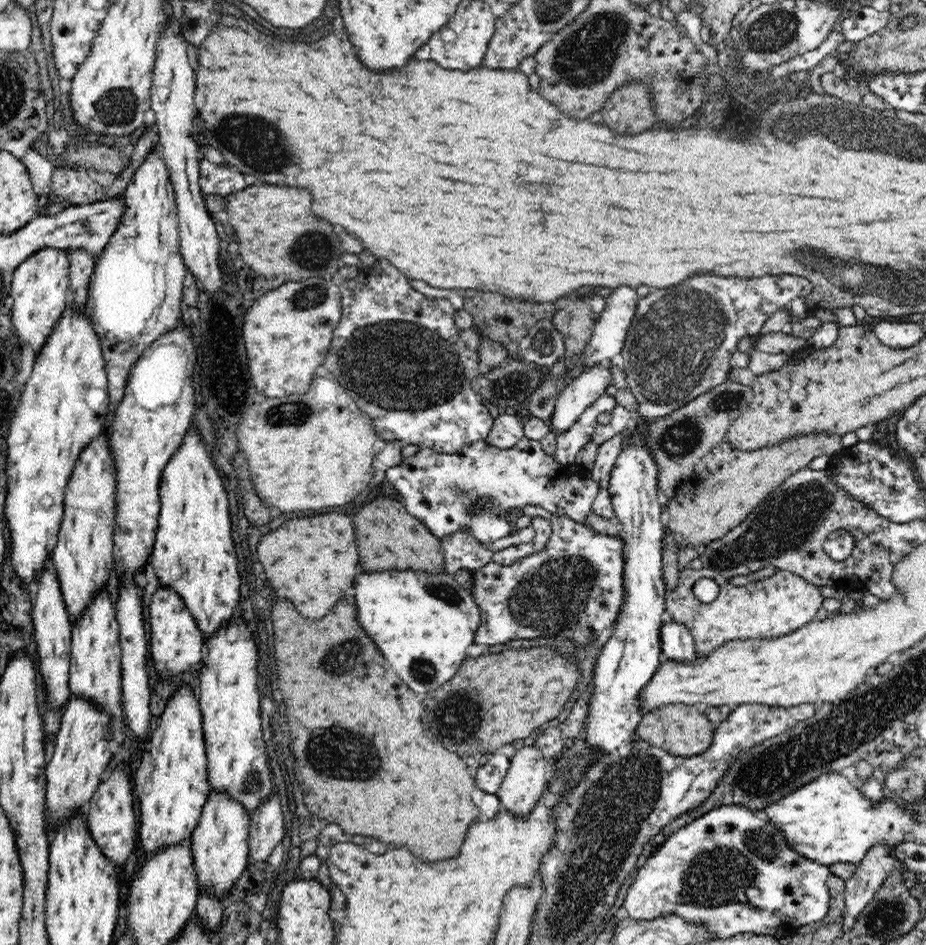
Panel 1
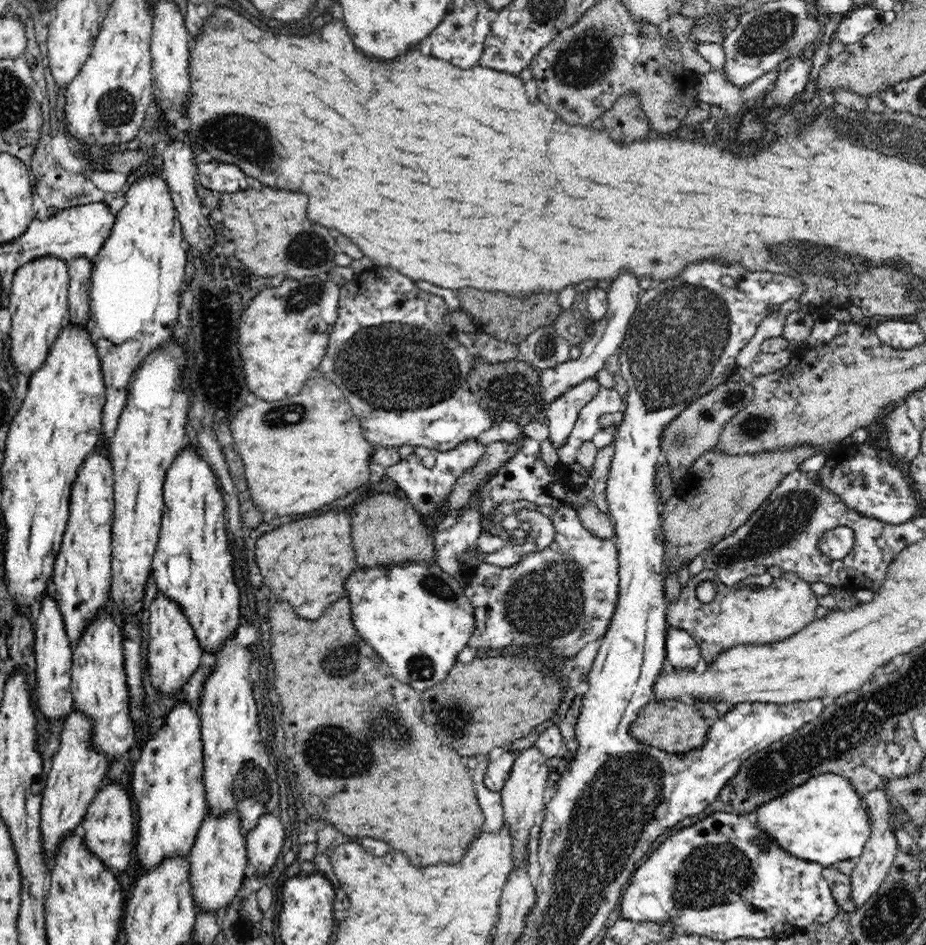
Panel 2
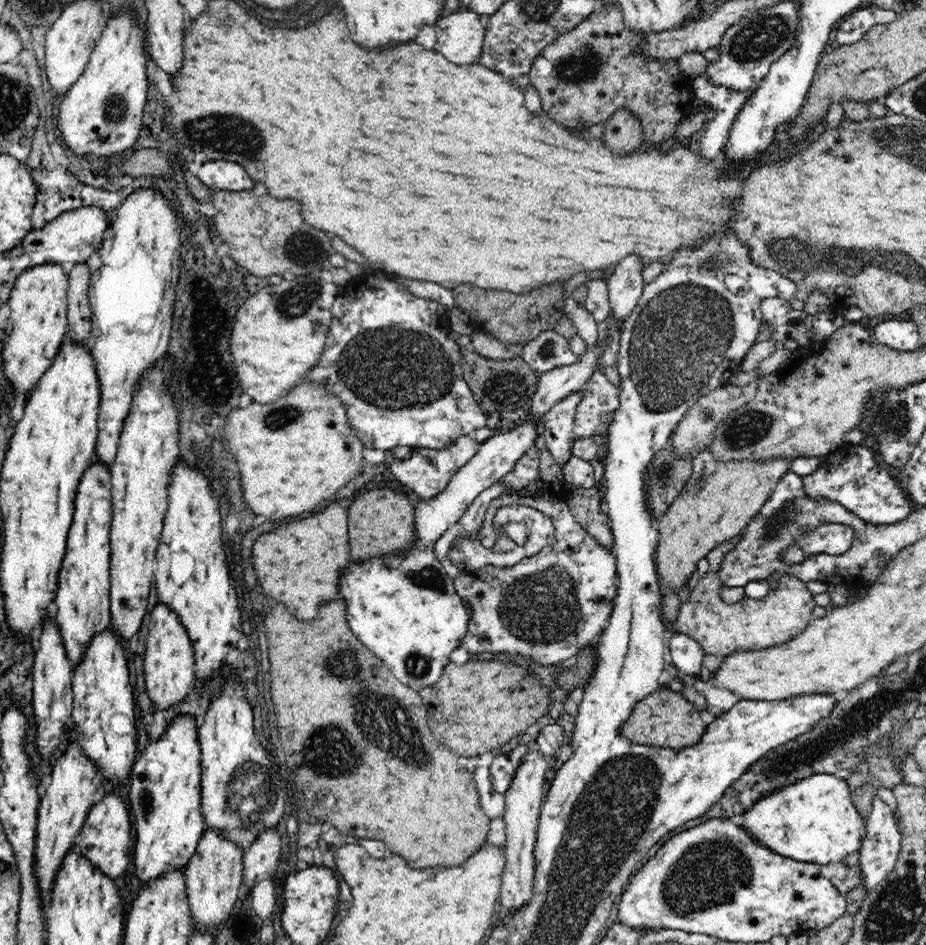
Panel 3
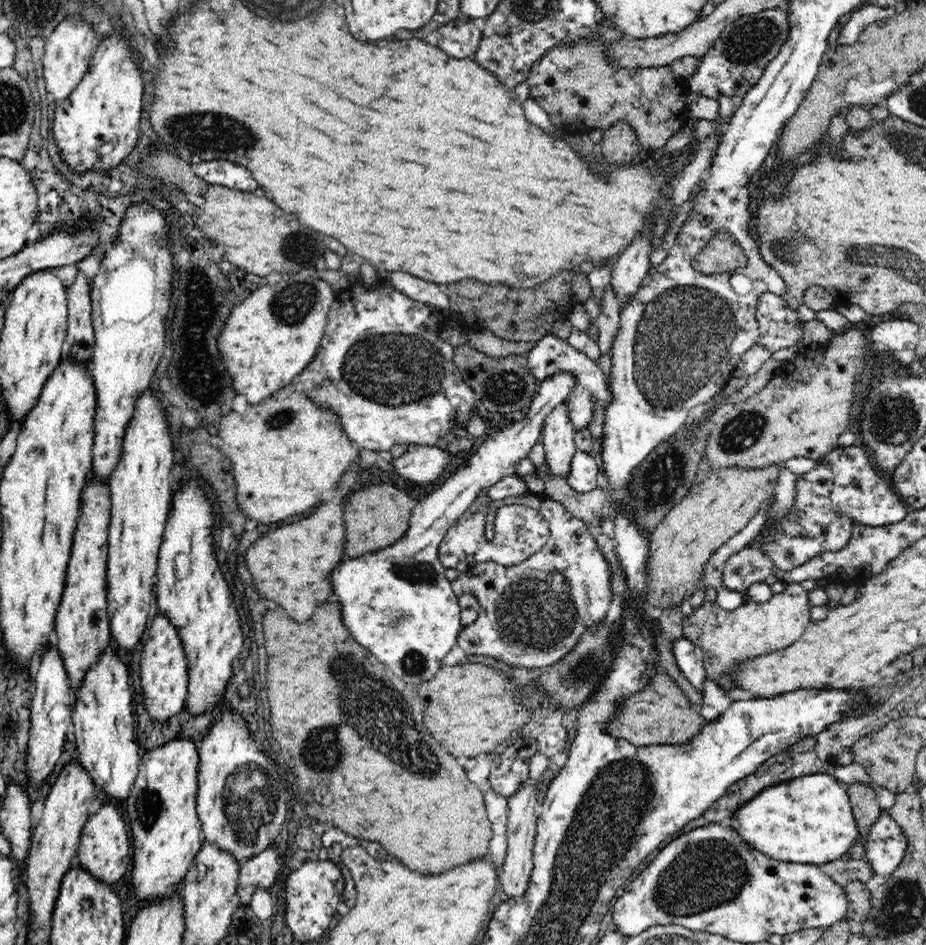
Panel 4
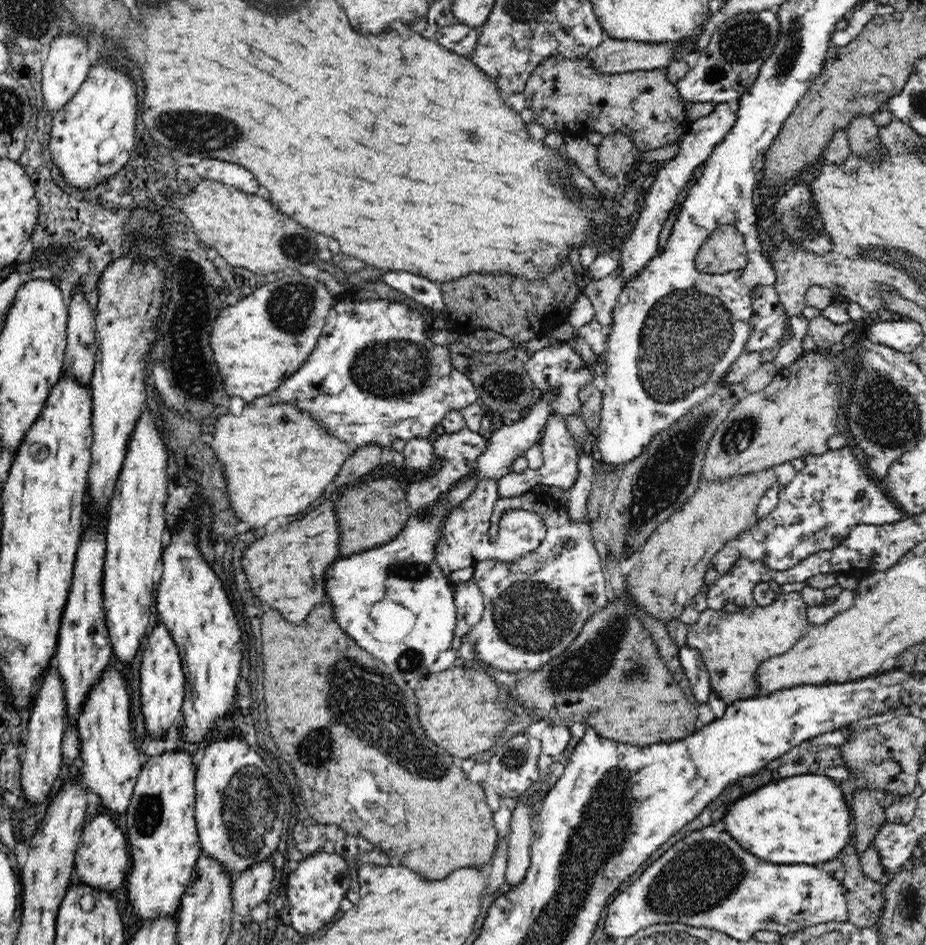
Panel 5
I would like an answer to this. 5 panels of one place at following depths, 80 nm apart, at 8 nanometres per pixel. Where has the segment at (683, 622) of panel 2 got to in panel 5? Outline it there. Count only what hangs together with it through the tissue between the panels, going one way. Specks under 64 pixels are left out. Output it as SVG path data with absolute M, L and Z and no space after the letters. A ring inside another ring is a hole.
M800 591L781 593L772 605L752 605L734 613L712 610L699 612L694 624L687 624L687 645L695 648L705 662L712 690L731 705L761 693L757 683L757 668L762 661L788 653L806 632L809 625L807 604Z

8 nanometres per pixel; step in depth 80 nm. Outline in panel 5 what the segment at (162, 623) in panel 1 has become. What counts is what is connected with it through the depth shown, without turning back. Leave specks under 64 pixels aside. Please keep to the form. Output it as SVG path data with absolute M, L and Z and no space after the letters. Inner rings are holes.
M158 621L148 636L148 644L142 652L140 666L140 700L142 700L144 727L149 734L160 738L174 724L174 720L180 719L185 684L186 677L182 670L178 647L170 637L170 631Z

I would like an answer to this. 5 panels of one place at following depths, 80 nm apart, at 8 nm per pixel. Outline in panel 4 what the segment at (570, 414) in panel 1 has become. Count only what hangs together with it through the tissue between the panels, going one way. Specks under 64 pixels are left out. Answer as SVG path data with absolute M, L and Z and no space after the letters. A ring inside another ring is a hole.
M566 403L556 406L543 424L541 443L545 449L545 463L552 475L568 478L572 469L573 456L577 449L574 444L573 427Z

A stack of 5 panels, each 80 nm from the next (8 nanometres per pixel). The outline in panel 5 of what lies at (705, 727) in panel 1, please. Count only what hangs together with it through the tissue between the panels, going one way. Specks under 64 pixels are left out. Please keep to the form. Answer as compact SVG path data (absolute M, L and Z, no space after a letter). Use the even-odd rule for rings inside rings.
M612 602L596 610L566 649L534 674L525 672L516 680L514 698L518 704L526 704L538 720L550 718L568 727L573 724L572 716L578 714L583 724L592 726L601 737L645 749L698 731L699 704L684 695L660 662L659 652L638 618L628 616L624 606Z

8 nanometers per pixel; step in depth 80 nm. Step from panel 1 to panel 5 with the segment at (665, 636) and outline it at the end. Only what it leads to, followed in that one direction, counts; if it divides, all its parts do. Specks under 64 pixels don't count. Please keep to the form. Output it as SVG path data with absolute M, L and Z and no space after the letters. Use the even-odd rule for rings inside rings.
M687 644L679 648L679 657L686 676L691 684L694 701L706 703L712 690L710 677L698 650Z

